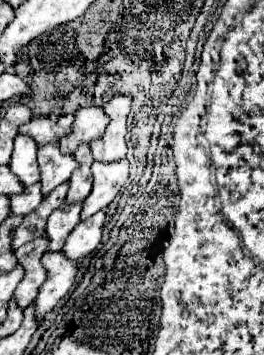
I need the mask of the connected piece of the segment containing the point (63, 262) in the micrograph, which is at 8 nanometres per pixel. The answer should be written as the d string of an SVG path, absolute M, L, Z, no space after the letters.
M61 250L45 252L43 266L47 268L47 282L41 286L37 300L35 300L39 320L49 310L53 310L53 306L71 290L75 276L77 276L77 264L73 260L69 260Z

